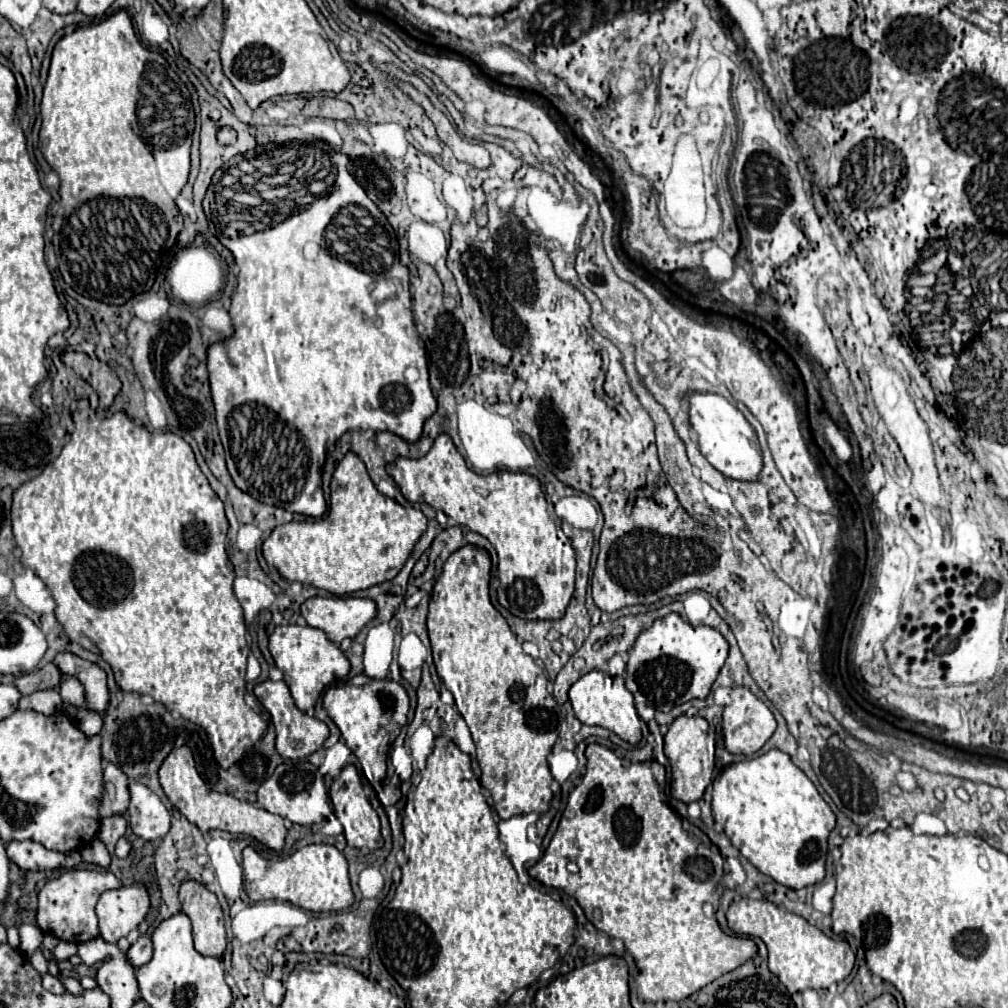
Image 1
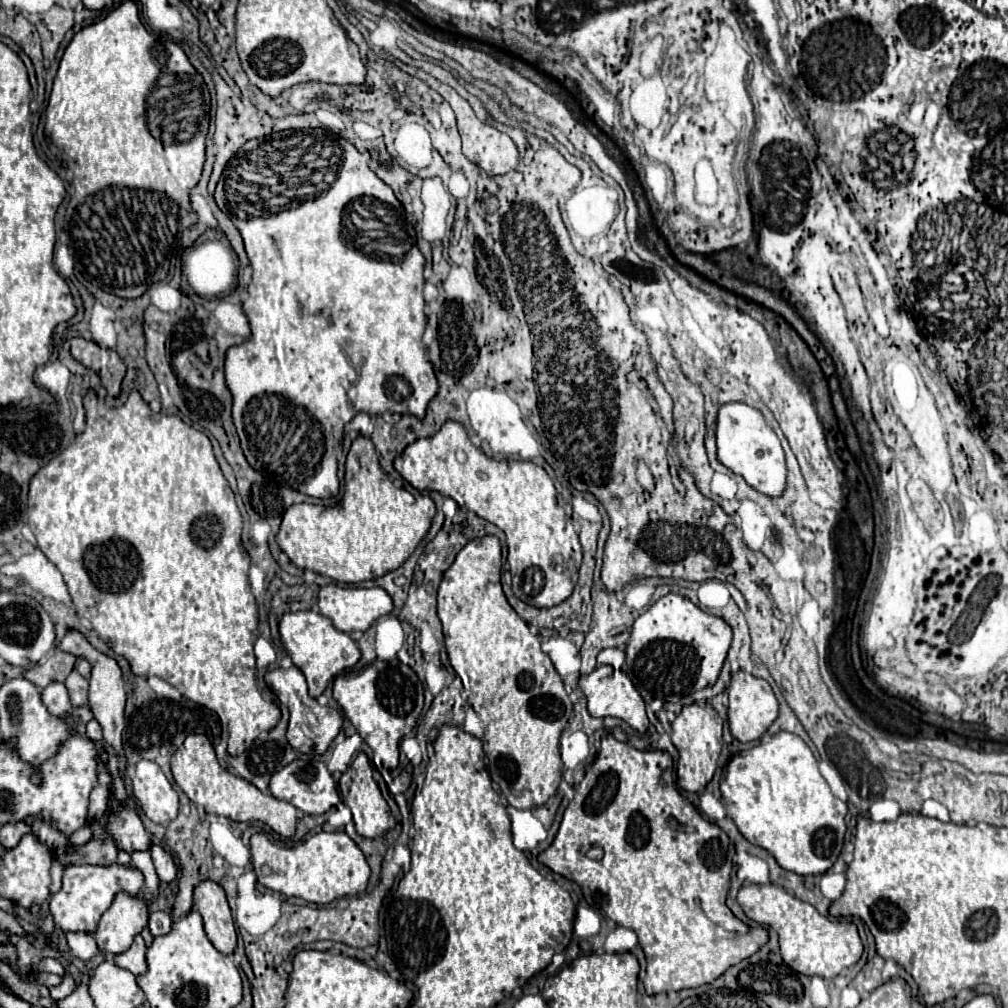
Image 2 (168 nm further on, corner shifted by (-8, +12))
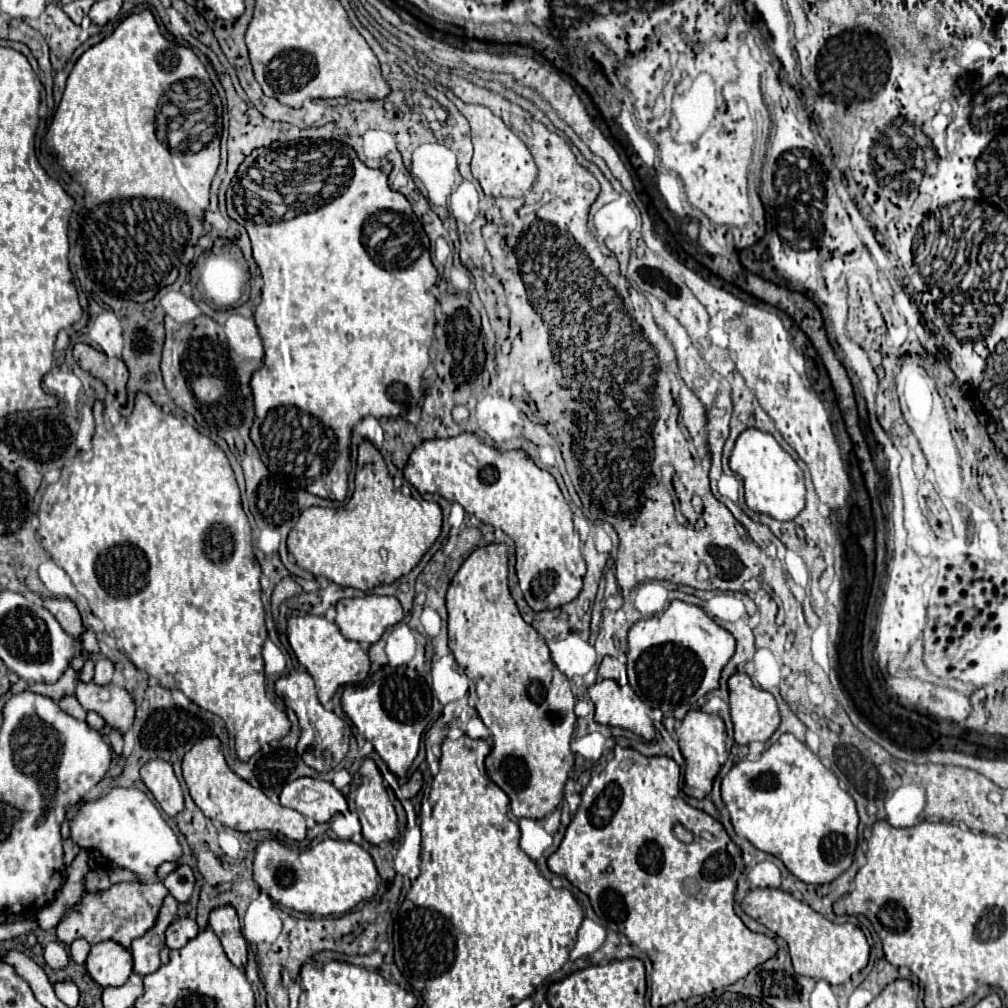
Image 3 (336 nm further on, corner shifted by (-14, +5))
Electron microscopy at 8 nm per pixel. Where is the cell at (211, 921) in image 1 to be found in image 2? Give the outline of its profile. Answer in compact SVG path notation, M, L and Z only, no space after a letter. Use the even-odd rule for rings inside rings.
M215 881L199 883L195 887L195 909L201 913L207 937L215 949L231 955L237 947L237 933L223 887Z

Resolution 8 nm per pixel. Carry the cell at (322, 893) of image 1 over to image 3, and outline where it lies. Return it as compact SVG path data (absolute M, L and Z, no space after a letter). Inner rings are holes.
M265 840L255 850L253 878L257 886L279 904L305 914L345 914L377 892L377 870L367 850L351 840L323 840L303 854L293 854L275 840Z

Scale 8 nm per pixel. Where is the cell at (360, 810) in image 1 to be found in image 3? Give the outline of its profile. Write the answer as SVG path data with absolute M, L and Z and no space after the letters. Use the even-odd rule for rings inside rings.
M367 758L355 776L355 782L359 782L355 788L355 804L363 826L363 838L375 846L383 840L395 840L399 836L397 814L383 788L379 768Z

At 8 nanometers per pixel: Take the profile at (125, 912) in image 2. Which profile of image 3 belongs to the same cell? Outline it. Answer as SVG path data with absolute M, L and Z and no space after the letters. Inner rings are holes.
M99 942L91 948L85 968L97 984L121 986L133 972L133 958L129 948L119 942Z

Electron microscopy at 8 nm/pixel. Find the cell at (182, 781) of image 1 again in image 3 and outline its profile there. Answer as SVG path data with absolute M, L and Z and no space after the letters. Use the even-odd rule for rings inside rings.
M203 738L185 754L183 780L199 810L203 810L207 818L217 820L223 826L229 826L239 832L251 832L251 830L281 832L291 840L305 838L305 830L307 830L305 818L291 808L271 802L259 788L253 788L249 782L243 782L243 778L231 772L229 766L225 764L221 742L217 738Z

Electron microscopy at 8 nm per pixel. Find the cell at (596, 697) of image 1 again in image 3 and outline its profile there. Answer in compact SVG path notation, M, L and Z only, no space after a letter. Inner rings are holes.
M607 678L601 682L595 682L593 686L589 686L589 698L595 704L595 720L599 724L607 724L607 726L621 726L627 728L639 736L643 736L645 740L653 740L656 736L656 730L653 728L653 720L651 719L651 708L643 704L643 700L631 690L631 686L619 686L615 680Z

